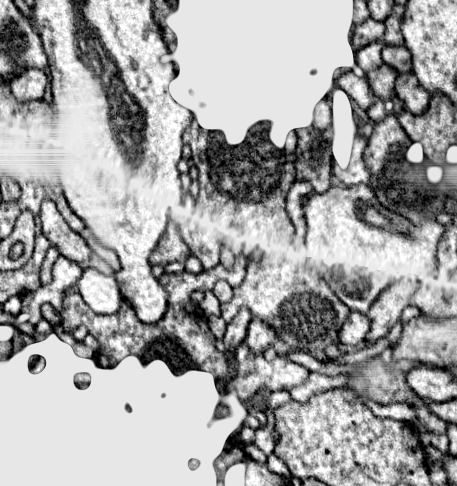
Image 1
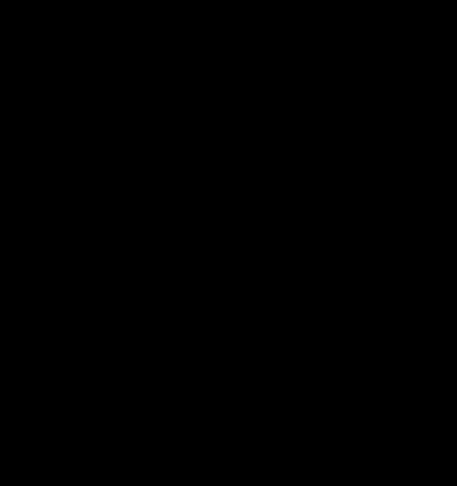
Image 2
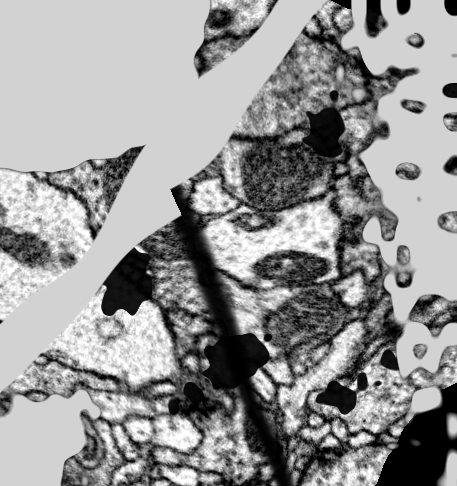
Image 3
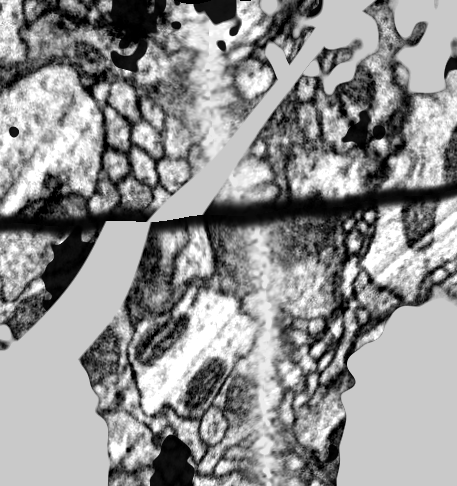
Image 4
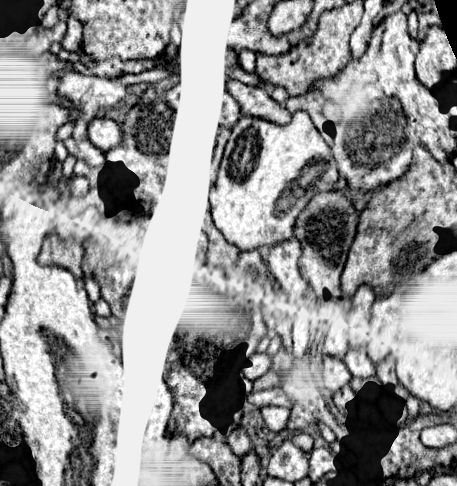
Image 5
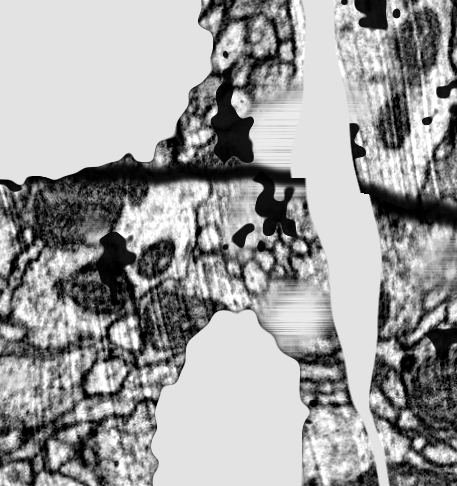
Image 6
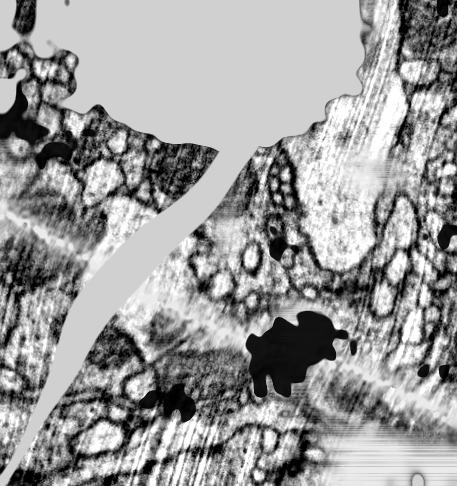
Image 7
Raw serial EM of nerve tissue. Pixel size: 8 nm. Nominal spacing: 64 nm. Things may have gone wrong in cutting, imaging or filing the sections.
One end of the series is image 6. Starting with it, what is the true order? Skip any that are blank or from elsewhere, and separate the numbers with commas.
6, 7, 3, 1, 5, 4

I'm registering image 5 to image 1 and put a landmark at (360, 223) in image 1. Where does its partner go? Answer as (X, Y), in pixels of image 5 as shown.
(264, 210)

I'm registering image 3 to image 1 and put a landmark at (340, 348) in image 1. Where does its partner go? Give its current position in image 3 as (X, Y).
(348, 318)

